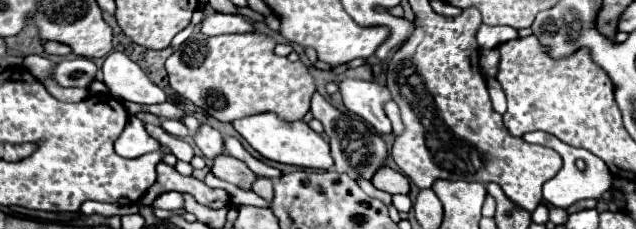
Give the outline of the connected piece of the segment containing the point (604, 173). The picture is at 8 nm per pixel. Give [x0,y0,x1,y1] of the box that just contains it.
[522,131,613,209]

